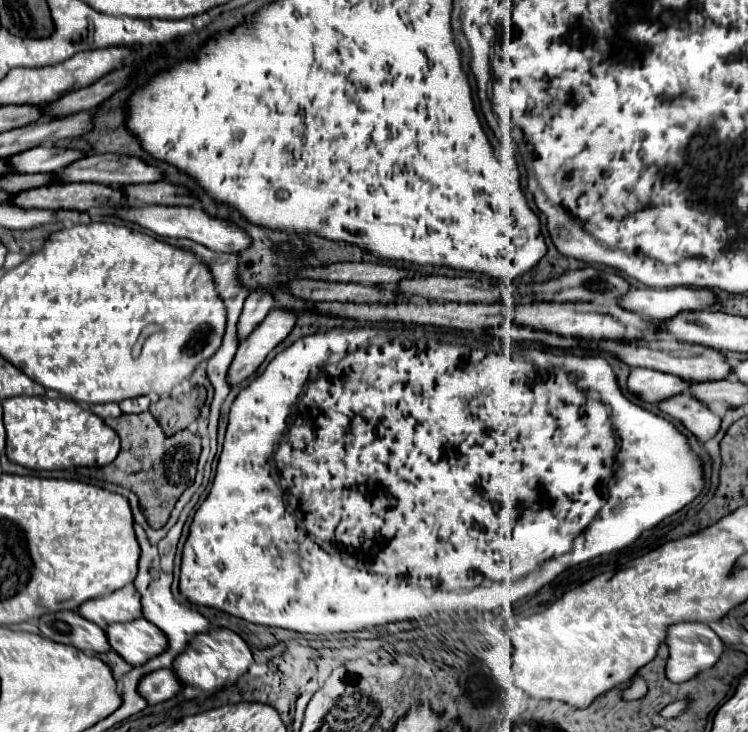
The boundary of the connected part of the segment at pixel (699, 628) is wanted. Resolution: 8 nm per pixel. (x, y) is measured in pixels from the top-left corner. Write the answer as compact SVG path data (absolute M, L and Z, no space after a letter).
M675 623L667 629L667 645L669 645L669 661L667 661L667 677L673 683L683 683L693 679L693 675L711 669L723 653L723 641L707 623Z

